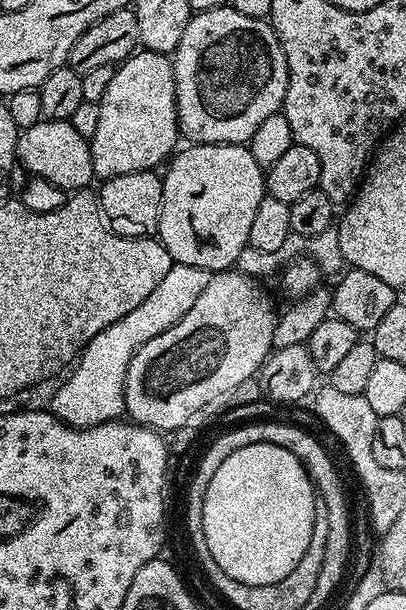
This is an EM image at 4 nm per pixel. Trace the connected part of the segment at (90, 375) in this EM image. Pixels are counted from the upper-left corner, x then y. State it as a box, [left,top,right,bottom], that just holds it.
[48,263,211,428]

